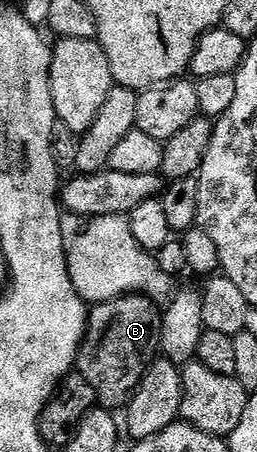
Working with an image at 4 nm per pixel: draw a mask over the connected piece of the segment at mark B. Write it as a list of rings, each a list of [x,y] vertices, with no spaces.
[[[126,293],[124,297],[96,302],[88,310],[85,337],[77,352],[75,369],[87,379],[91,391],[95,391],[98,406],[120,410],[137,390],[149,366],[158,360],[162,310],[157,305],[154,298]]]

